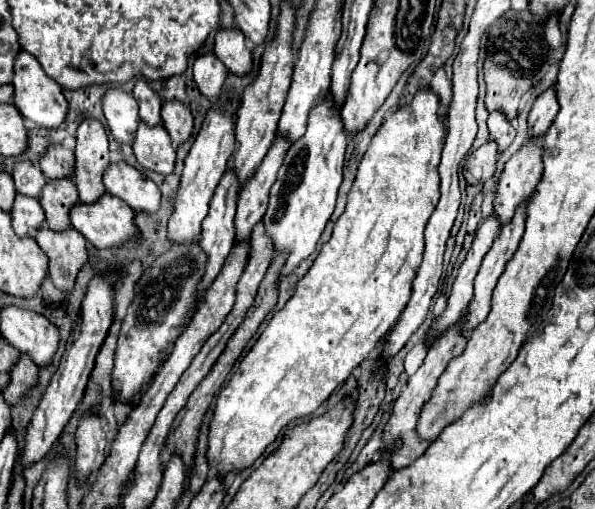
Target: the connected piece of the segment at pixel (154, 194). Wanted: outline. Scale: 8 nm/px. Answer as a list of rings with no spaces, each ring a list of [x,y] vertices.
[[[123,159],[109,163],[109,167],[103,173],[103,185],[111,195],[123,199],[135,211],[155,213],[159,209],[159,187]]]

